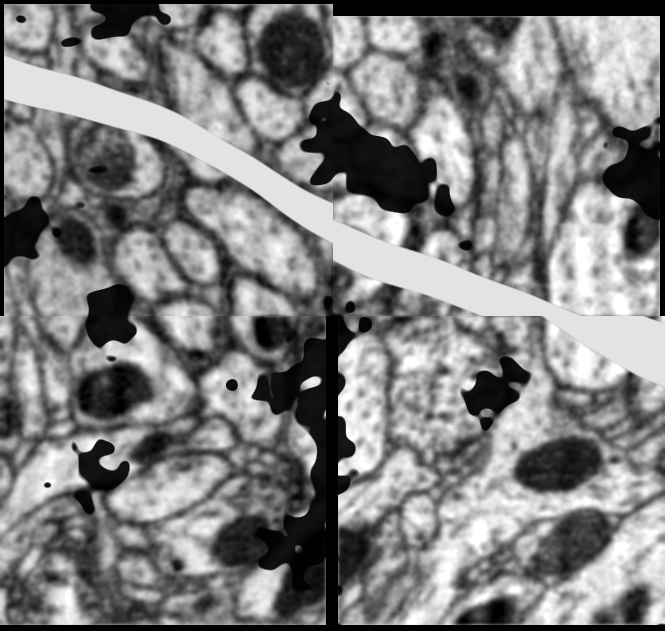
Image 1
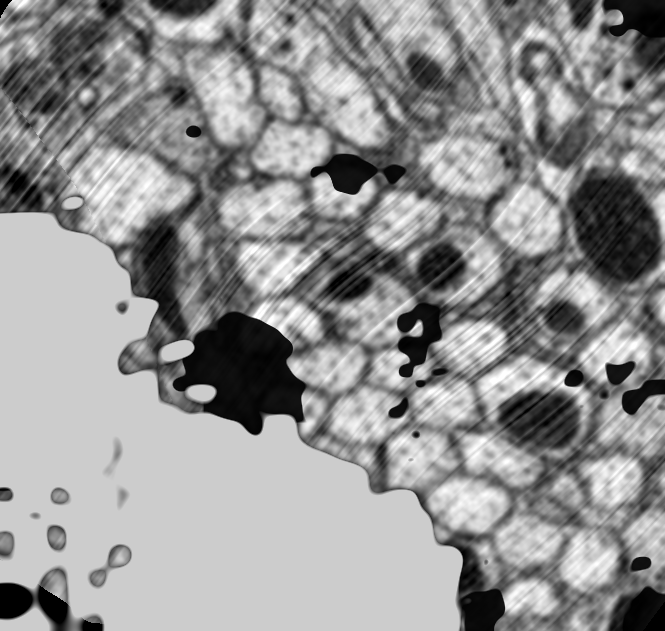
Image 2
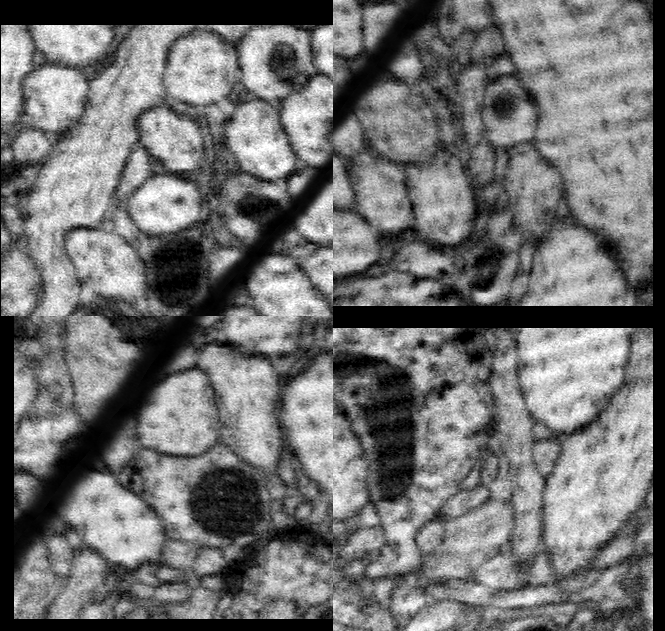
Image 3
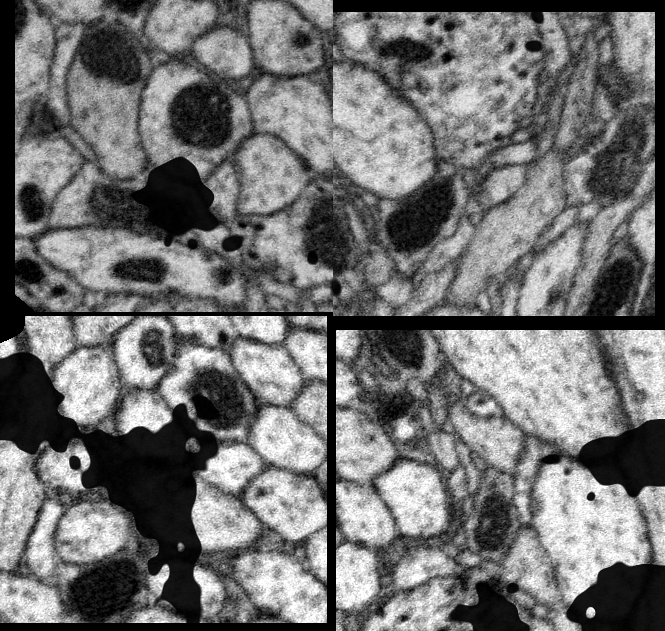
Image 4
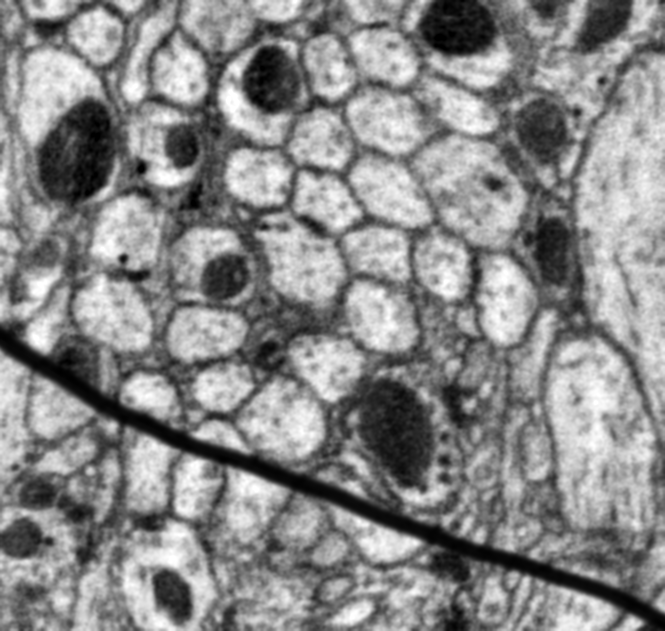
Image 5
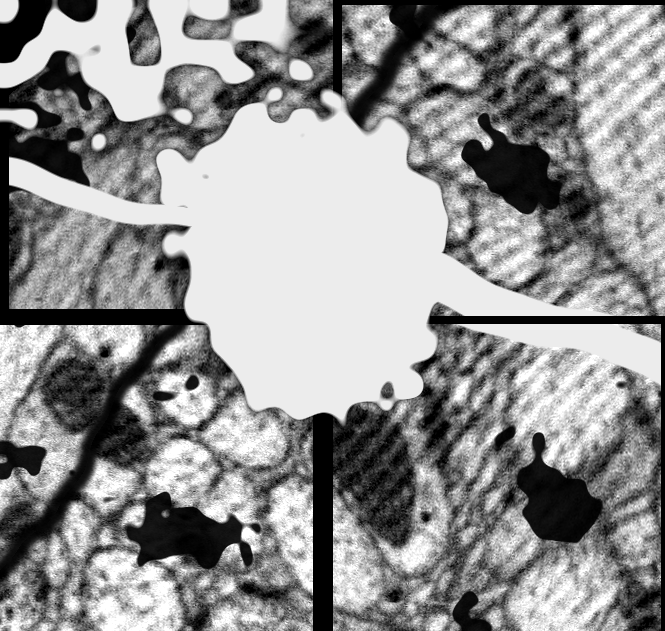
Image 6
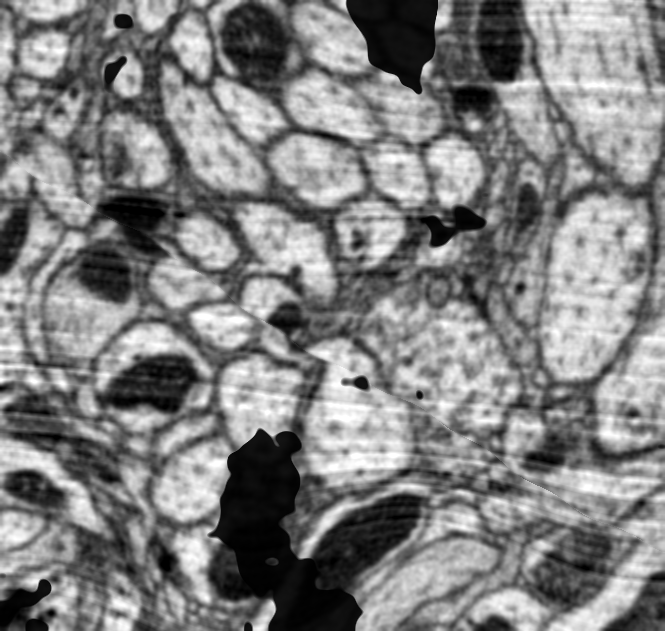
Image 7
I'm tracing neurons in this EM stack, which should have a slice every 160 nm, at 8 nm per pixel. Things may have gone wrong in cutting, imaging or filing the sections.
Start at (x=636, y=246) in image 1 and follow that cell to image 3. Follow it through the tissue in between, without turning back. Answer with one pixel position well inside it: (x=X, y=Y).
(x=573, y=348)

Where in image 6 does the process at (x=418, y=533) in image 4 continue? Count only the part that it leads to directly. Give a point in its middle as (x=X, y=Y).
(x=511, y=247)

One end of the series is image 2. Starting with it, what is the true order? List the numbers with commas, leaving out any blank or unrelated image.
2, 5, 6, 3, 4, 7, 1

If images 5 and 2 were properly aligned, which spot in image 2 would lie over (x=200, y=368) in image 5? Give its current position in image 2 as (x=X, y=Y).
(x=387, y=192)

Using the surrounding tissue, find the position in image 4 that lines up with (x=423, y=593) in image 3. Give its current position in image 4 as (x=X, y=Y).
(x=521, y=238)

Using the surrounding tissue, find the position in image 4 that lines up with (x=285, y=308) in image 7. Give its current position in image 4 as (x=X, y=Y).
(x=286, y=14)

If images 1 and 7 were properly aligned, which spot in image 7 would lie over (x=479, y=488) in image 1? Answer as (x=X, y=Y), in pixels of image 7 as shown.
(x=506, y=486)

